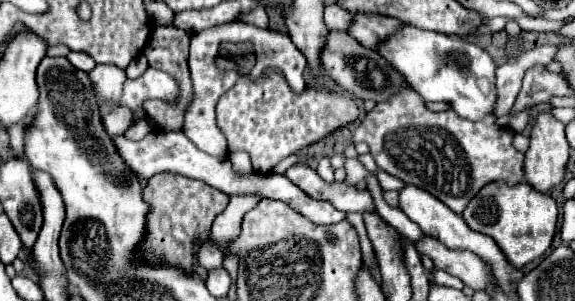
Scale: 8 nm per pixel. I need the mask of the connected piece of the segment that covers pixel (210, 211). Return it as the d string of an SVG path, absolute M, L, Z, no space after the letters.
M162 171L148 179L148 185L144 187L144 199L150 203L150 215L148 233L146 241L140 247L140 255L148 263L168 263L186 269L186 273L192 273L194 241L204 243L208 239L212 223L226 208L229 196L206 185L204 181Z

